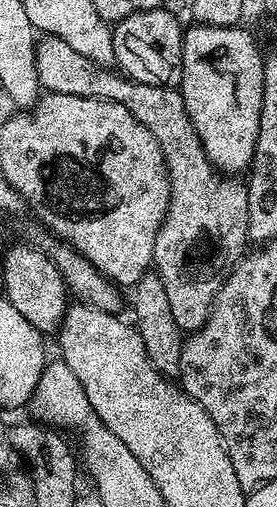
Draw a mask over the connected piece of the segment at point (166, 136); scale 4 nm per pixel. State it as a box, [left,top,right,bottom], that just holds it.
[35,35,250,333]

